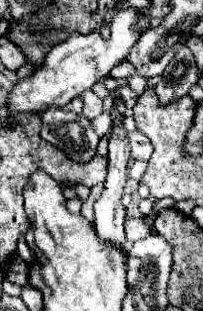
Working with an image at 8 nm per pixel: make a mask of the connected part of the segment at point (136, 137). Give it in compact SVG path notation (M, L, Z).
M133 131L129 133L129 145L131 145L131 157L133 159L141 159L147 161L151 157L151 141L147 141L147 137L143 137L143 133Z

